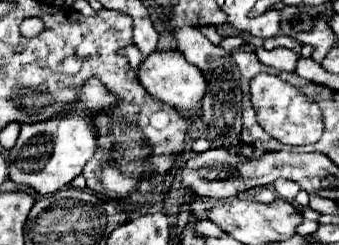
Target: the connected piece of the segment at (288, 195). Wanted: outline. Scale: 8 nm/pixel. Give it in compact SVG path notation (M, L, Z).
M274 181L274 187L278 197L282 197L288 203L292 203L300 193L300 185L294 185L294 181Z

